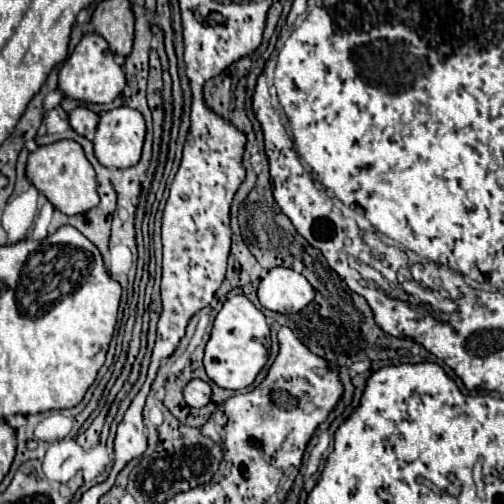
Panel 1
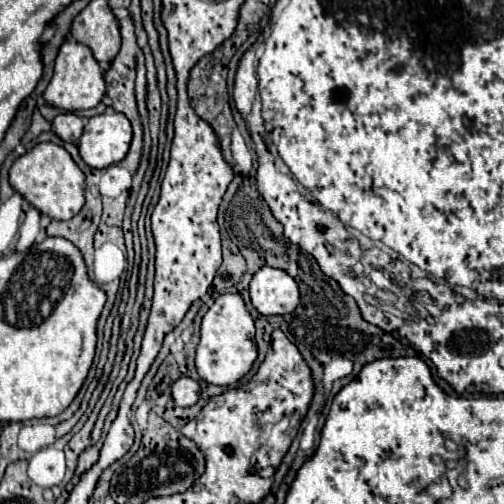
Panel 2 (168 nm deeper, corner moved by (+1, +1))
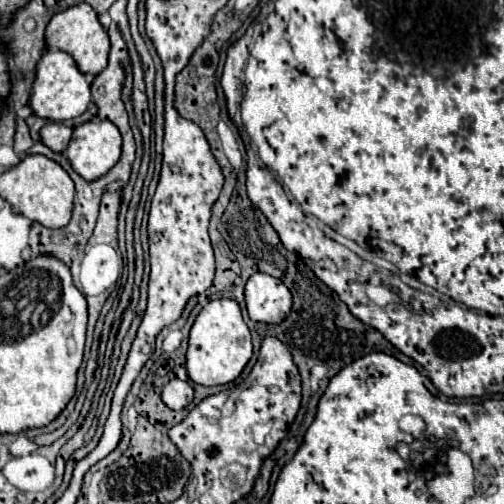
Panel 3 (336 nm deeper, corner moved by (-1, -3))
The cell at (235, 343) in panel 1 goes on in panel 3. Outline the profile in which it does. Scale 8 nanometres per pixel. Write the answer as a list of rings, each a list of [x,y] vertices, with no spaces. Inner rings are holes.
[[[213,299],[197,315],[187,349],[187,373],[193,383],[199,385],[227,385],[233,383],[253,357],[251,333],[243,321],[243,313],[233,299]]]

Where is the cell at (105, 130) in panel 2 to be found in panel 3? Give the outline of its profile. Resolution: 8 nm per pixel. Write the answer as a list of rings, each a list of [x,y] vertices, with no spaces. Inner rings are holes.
[[[91,119],[75,127],[65,155],[83,179],[95,181],[119,161],[121,133],[111,121]]]

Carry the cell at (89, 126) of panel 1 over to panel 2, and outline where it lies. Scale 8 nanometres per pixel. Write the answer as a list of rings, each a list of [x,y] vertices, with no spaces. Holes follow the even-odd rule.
[[[61,113],[53,119],[53,133],[69,143],[77,143],[83,133],[83,119],[75,113]]]

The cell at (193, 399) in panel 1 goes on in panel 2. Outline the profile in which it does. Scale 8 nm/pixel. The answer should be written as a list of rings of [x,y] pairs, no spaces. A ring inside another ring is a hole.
[[[181,377],[171,385],[171,397],[179,407],[191,407],[199,399],[199,383],[191,377]]]

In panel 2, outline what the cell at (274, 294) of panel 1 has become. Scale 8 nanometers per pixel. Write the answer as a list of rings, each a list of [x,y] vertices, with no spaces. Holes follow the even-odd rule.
[[[261,267],[249,285],[253,307],[261,315],[287,315],[299,305],[299,289],[293,277],[275,267]]]

